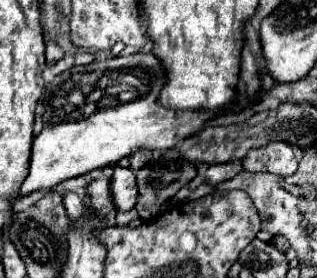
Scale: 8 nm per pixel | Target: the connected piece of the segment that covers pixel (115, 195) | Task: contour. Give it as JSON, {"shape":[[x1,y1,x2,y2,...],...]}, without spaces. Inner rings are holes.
{"shape":[[114,166,114,176,112,176,112,200,118,210,132,210,138,198,136,190,136,178,130,168,120,168]]}

